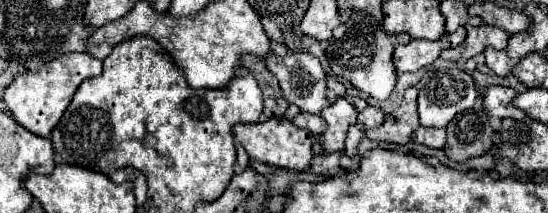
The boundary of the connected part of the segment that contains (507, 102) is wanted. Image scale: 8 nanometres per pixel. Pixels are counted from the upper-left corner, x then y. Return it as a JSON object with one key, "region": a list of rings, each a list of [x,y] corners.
{"region":[[[490,86],[484,94],[484,108],[494,118],[524,118],[526,114],[514,106],[514,98],[520,92],[514,88]]]}

